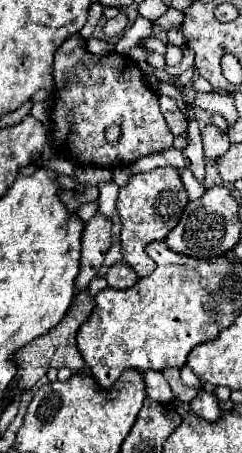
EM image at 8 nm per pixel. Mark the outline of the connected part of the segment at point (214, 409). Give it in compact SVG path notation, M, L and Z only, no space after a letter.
M198 392L196 398L190 402L190 410L192 410L196 416L204 418L206 422L216 422L216 420L220 418L220 412L222 412L222 410L218 408L216 396L210 394L210 392Z

